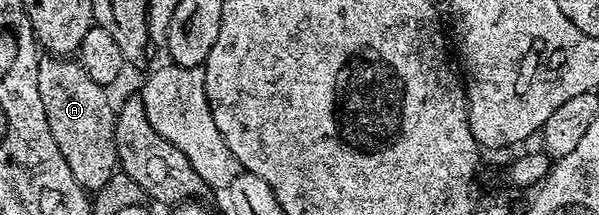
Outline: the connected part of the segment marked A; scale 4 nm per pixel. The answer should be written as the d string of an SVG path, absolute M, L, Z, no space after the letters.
M44 58L41 59L38 70L38 94L42 94L42 107L46 110L46 122L50 122L50 134L54 134L54 142L58 142L58 150L62 150L62 158L66 158L66 166L70 166L70 174L74 176L74 182L78 182L89 193L96 193L99 188L106 186L106 182L118 168L116 163L116 118L114 109L107 104L105 89L98 82L94 82L94 78L90 78L90 74L86 74L86 70L82 70L82 66L75 59Z

